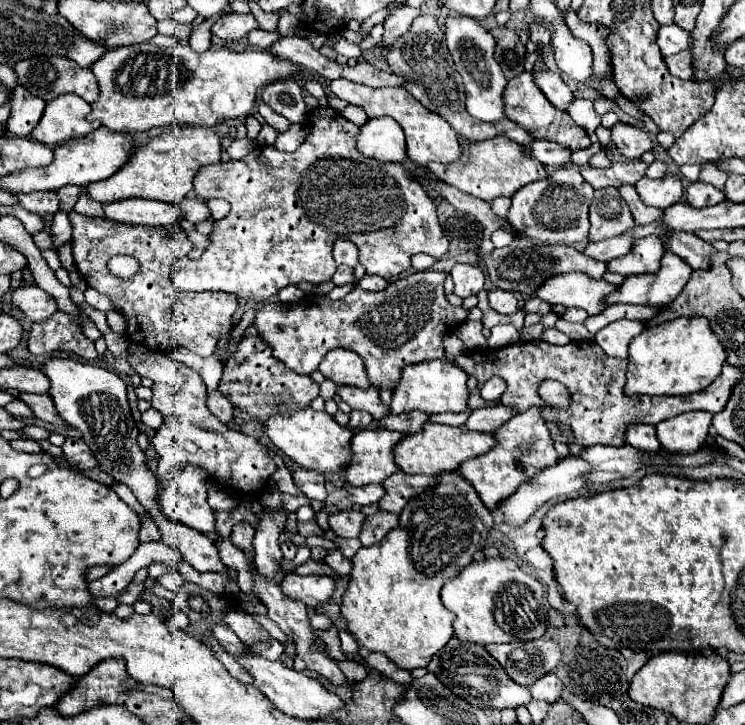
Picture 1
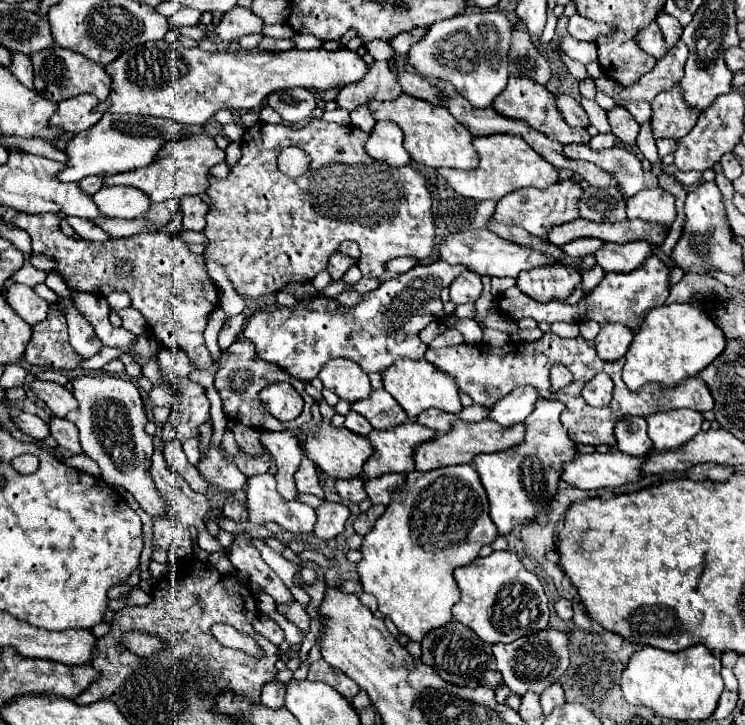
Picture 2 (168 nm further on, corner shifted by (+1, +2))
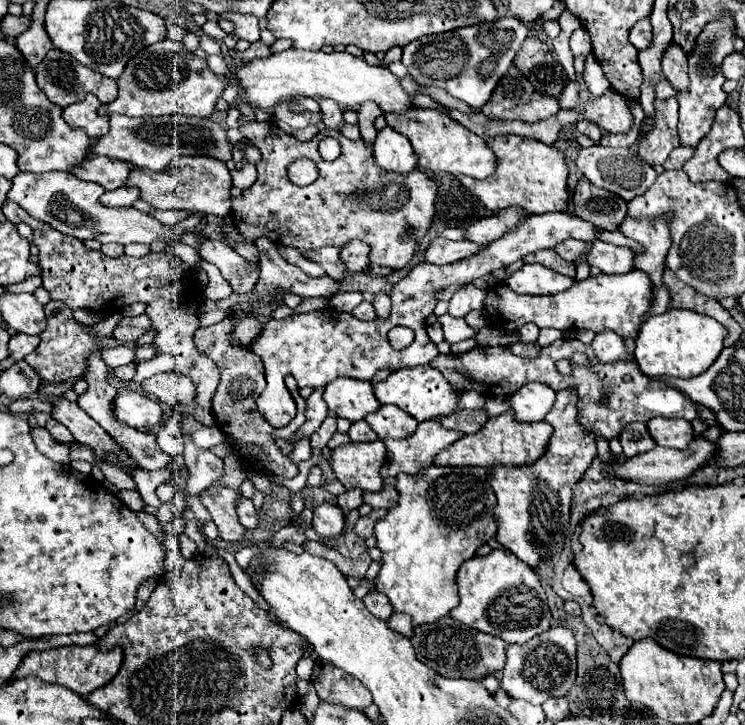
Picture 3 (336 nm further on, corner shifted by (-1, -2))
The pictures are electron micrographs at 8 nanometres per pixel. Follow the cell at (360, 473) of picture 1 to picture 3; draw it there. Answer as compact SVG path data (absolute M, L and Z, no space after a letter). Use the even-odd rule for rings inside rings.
M427 420L419 422L415 434L407 438L383 438L383 444L387 446L387 460L381 466L381 476L385 480L395 478L401 472L415 476L427 468L443 448L461 436L461 432L441 428L437 420Z

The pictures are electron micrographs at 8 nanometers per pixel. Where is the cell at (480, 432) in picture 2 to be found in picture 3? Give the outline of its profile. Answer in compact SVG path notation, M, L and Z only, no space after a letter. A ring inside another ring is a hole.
M511 412L489 418L483 428L471 436L463 436L457 442L449 444L443 452L439 452L433 460L435 466L523 466L535 462L547 448L547 440L551 436L551 426L547 422L535 424L515 424L511 420Z

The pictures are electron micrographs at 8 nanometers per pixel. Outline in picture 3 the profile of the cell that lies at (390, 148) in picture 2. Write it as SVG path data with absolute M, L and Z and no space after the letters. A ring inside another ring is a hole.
M383 128L377 134L373 158L379 168L389 172L411 172L417 166L411 142L393 128Z

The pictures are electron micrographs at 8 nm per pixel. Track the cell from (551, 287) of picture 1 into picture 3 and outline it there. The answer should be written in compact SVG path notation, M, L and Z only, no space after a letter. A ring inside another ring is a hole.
M525 264L517 270L509 280L507 286L517 294L531 294L531 296L553 296L555 292L563 292L573 286L573 278L553 272L541 264Z

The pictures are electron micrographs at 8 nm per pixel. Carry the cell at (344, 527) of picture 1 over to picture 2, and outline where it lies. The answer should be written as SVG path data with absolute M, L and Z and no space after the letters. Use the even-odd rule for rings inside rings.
M323 502L317 508L317 524L315 524L315 536L321 540L329 540L329 538L337 538L343 528L345 528L345 520L349 518L349 508L343 504L333 504L333 502Z

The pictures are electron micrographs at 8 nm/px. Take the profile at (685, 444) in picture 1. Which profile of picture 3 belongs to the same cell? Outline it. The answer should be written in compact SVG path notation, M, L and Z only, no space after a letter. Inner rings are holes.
M657 416L647 422L647 428L649 428L651 438L659 446L683 450L693 440L693 426L691 426L691 422L687 422L683 418L659 418Z

